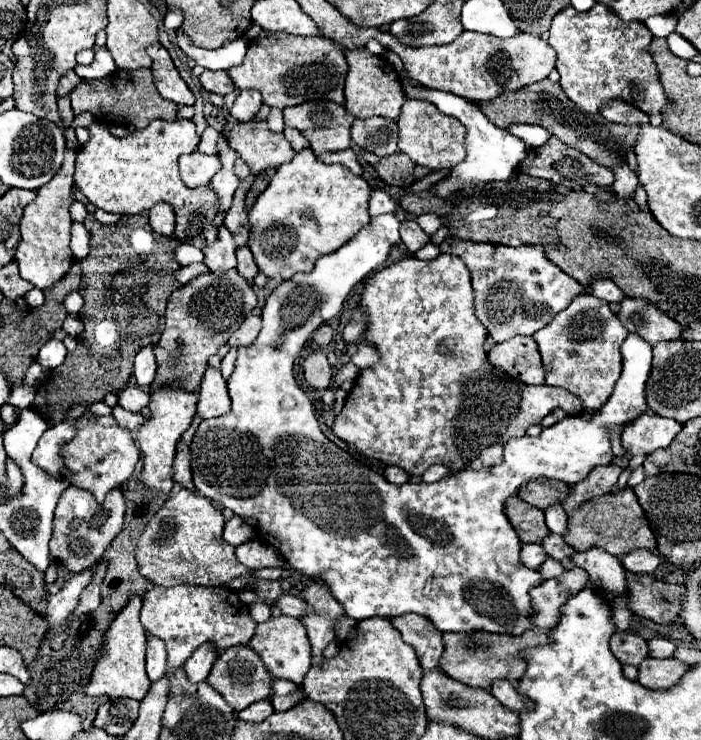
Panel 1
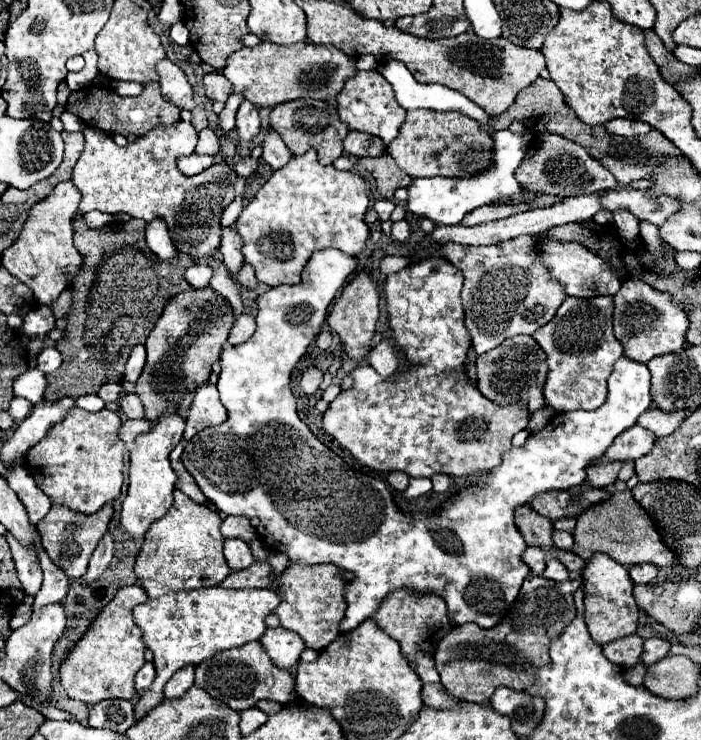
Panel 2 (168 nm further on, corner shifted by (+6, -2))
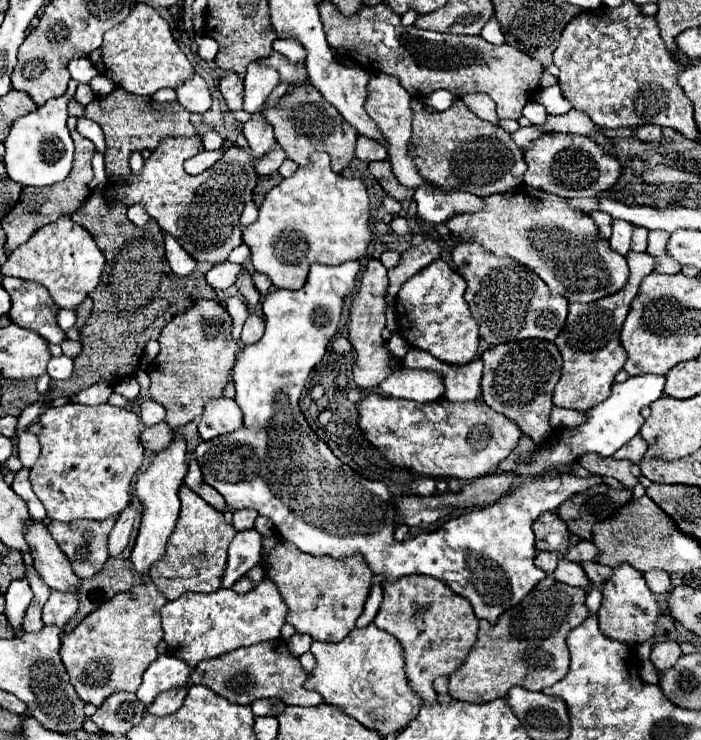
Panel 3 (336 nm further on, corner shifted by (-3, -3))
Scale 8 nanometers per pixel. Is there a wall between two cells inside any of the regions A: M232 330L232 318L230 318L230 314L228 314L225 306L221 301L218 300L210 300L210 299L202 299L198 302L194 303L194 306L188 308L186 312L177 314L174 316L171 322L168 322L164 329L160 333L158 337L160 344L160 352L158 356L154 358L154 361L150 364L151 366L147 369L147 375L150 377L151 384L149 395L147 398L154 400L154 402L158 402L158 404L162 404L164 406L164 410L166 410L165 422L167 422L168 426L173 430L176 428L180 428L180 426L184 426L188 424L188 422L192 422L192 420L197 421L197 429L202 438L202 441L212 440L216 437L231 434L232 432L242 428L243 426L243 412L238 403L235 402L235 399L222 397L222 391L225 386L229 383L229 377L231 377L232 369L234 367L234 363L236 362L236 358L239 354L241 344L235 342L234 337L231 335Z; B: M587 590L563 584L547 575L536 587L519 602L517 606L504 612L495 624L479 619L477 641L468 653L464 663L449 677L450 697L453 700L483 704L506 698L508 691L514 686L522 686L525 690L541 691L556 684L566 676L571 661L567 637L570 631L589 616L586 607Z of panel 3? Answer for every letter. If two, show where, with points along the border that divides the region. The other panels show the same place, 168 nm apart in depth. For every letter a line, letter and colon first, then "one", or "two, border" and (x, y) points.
A: two, border (221, 397), (210, 399), (203, 407), (203, 411), (198, 419)
B: one

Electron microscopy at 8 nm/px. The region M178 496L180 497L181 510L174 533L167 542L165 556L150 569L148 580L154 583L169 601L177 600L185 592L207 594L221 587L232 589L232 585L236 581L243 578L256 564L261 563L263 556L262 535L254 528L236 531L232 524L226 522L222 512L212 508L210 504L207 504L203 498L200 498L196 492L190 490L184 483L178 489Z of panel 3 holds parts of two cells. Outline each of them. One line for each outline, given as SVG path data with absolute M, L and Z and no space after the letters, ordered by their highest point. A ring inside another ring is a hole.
M184 483L178 489L178 496L180 497L181 510L174 533L172 533L167 542L165 556L155 566L152 566L147 577L169 601L177 600L185 592L207 594L221 588L222 574L226 569L228 549L237 532L232 527L232 524L226 522L222 512L212 508L210 504L207 504L203 498L200 498L196 492L190 490Z
M256 529L237 531L228 549L226 569L222 574L221 587L232 589L236 581L261 563L262 535Z

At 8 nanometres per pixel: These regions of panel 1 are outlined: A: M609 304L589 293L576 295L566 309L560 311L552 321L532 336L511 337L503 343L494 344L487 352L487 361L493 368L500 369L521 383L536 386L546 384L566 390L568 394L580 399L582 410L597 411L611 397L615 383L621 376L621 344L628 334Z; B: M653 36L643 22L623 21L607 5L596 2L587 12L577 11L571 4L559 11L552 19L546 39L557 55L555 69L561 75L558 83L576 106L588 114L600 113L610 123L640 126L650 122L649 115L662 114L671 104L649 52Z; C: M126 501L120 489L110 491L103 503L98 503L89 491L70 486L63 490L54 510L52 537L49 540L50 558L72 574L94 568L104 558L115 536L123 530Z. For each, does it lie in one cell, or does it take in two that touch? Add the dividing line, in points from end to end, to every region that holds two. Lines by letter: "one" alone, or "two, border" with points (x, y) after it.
A: two, border (532, 336), (541, 358), (545, 383)
B: two, border (600, 112), (609, 101), (619, 100), (642, 110), (648, 115)
C: one

